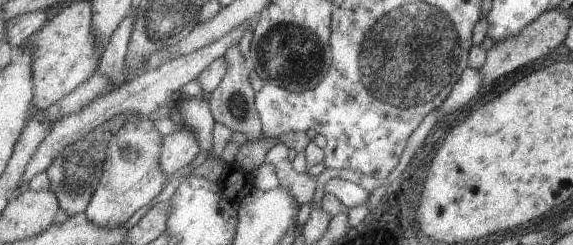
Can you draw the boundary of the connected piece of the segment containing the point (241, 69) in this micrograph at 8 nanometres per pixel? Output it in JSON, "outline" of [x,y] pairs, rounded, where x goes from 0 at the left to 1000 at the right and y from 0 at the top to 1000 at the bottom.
{"outline":[[[415,180],[403,188],[389,241],[394,249],[396,282],[380,359],[373,363],[370,384],[365,388],[366,457],[382,510],[389,506],[408,539],[428,543],[435,571],[447,567],[447,559],[459,547],[459,535],[455,490],[445,445],[447,371],[438,347],[435,318],[438,294],[433,286],[433,265],[429,265],[429,241],[422,233]]]}

